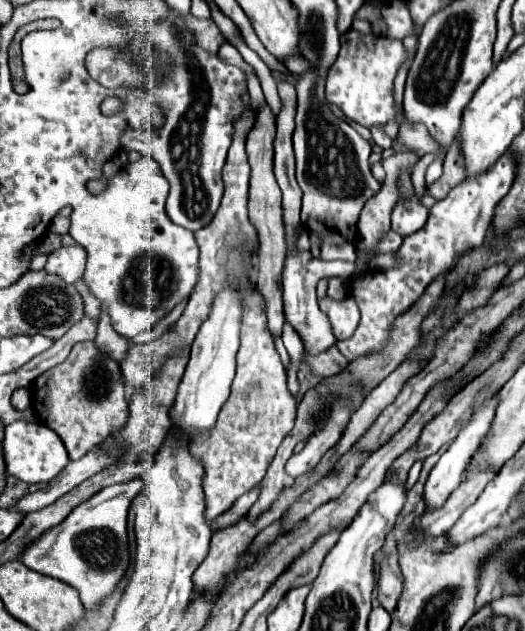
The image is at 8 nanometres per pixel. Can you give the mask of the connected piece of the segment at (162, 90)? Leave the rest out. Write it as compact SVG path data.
M176 16L150 26L150 34L136 38L132 46L136 46L138 52L172 52L176 66L174 72L158 84L150 82L150 90L164 110L164 124L160 128L146 130L126 128L120 134L120 144L124 150L136 150L142 156L156 158L170 182L166 216L174 224L196 232L210 224L220 206L224 194L222 152L228 152L232 144L234 118L242 114L242 90L246 90L248 78L240 68L198 48L192 34L184 28L184 20Z

